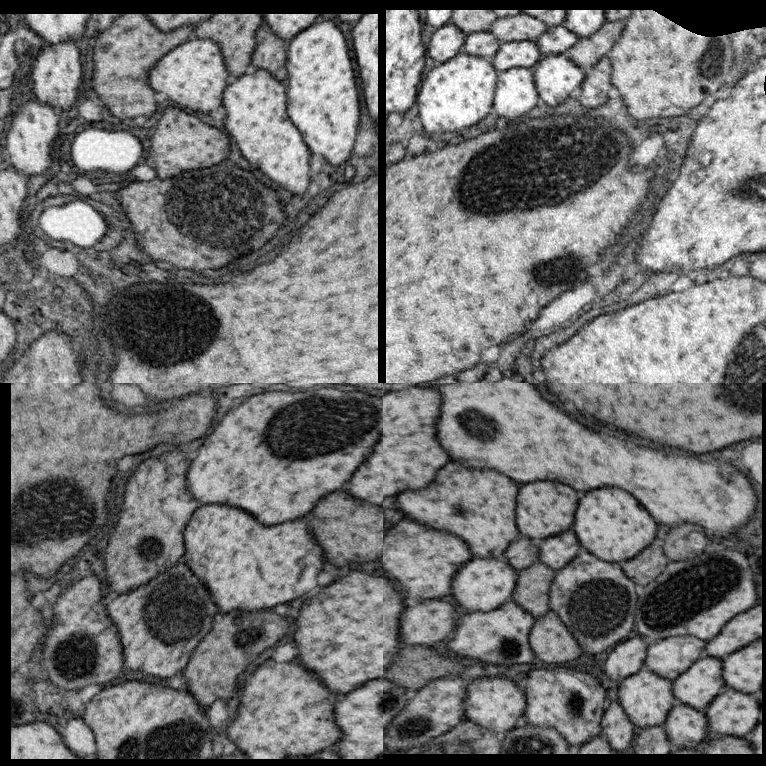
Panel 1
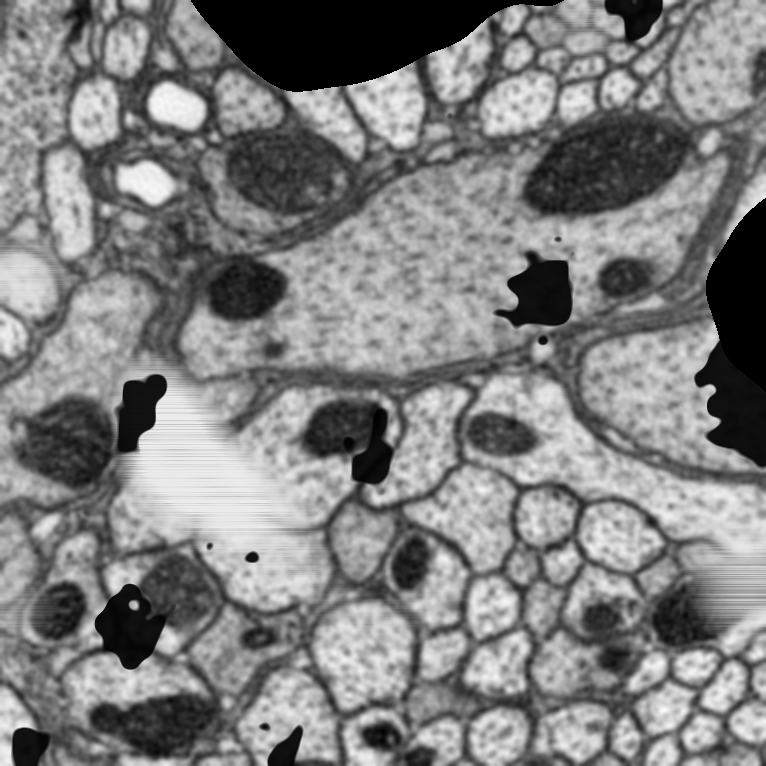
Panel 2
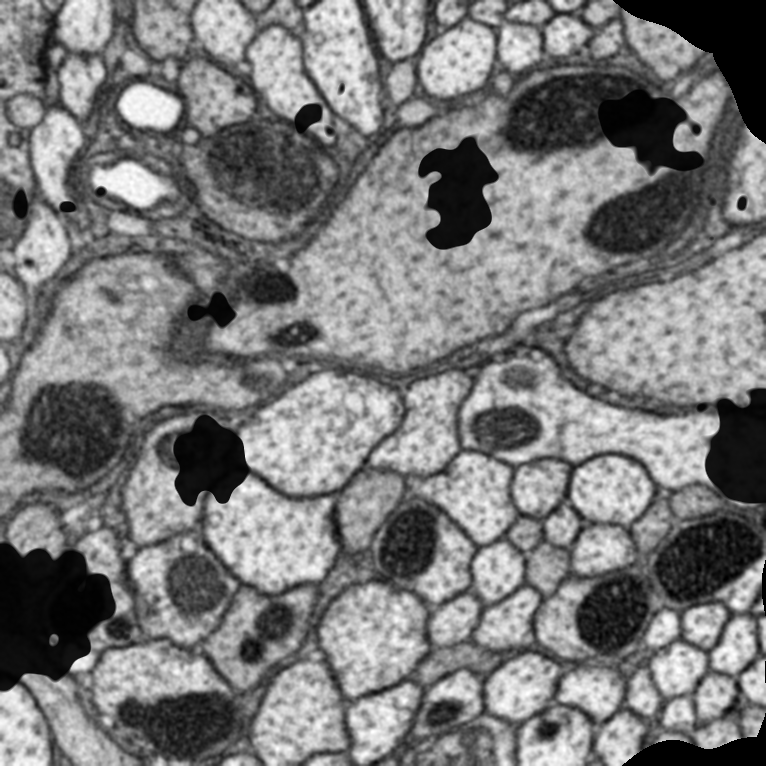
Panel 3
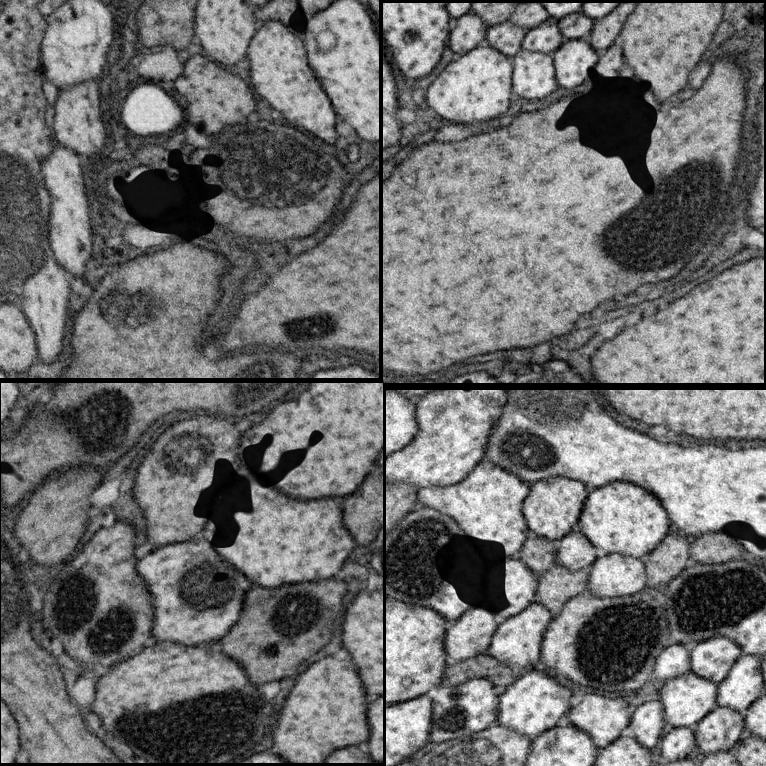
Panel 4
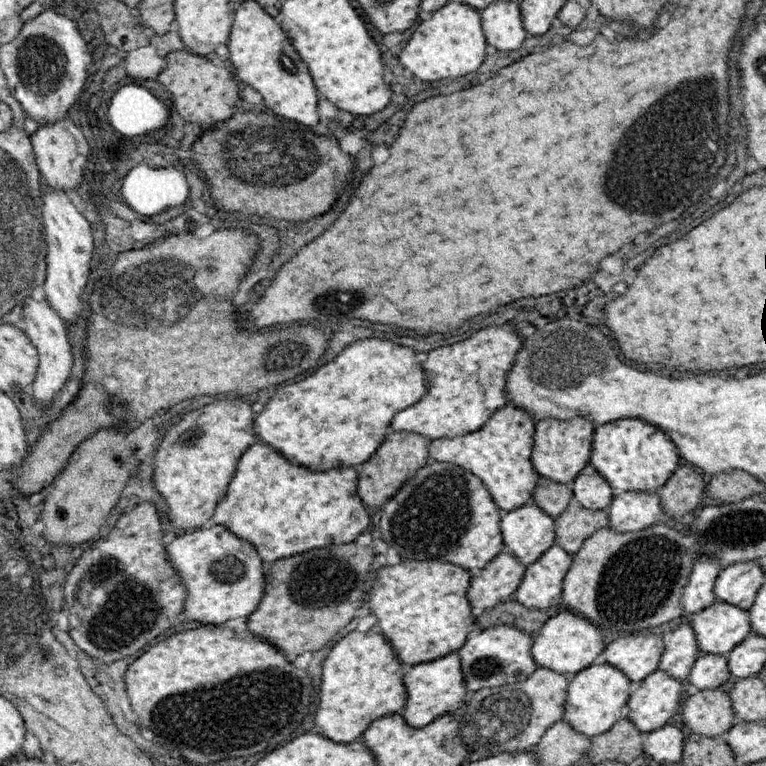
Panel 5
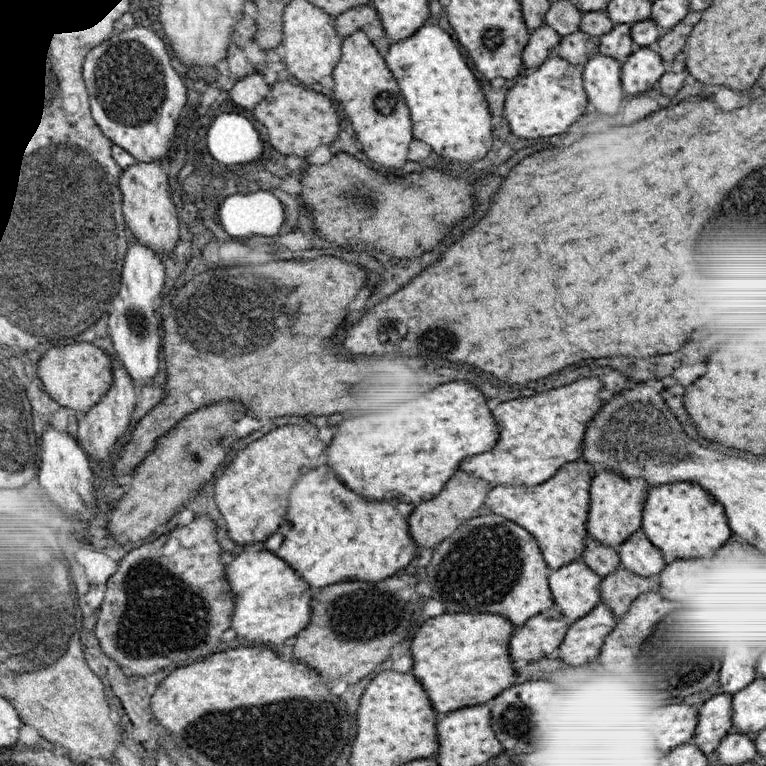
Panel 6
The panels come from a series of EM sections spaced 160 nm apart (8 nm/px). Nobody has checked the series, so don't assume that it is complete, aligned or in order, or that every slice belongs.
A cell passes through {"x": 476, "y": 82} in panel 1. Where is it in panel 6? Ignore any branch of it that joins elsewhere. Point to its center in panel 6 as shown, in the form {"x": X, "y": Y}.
{"x": 553, "y": 97}

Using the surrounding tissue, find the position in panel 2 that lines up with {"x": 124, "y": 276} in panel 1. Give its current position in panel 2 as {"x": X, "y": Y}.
{"x": 170, "y": 234}

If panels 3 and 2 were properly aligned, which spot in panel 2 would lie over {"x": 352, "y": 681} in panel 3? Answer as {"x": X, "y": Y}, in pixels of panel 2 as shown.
{"x": 370, "y": 697}

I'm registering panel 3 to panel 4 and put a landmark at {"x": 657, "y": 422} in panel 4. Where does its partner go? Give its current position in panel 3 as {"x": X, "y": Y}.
{"x": 658, "y": 388}

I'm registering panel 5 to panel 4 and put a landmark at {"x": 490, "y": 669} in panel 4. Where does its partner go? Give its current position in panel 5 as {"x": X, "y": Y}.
{"x": 497, "y": 624}

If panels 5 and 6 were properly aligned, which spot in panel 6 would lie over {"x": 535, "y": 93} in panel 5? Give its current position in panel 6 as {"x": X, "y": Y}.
{"x": 613, "y": 161}

